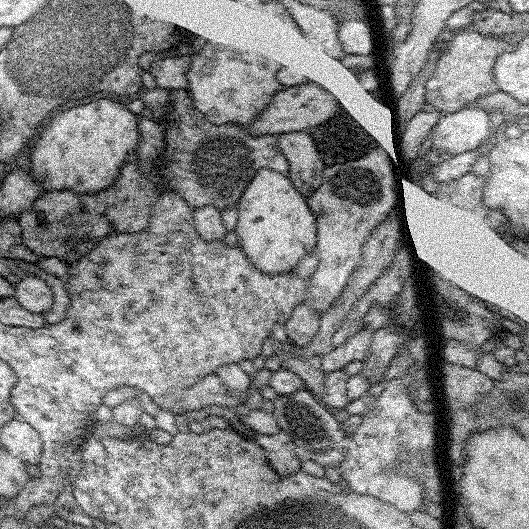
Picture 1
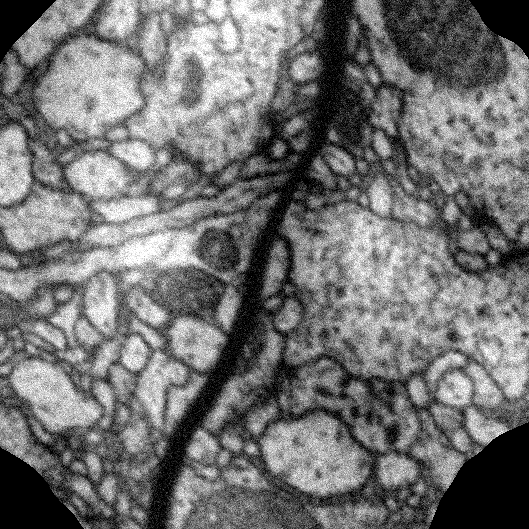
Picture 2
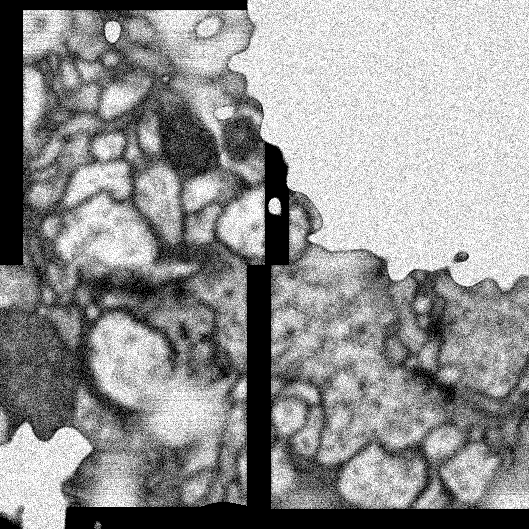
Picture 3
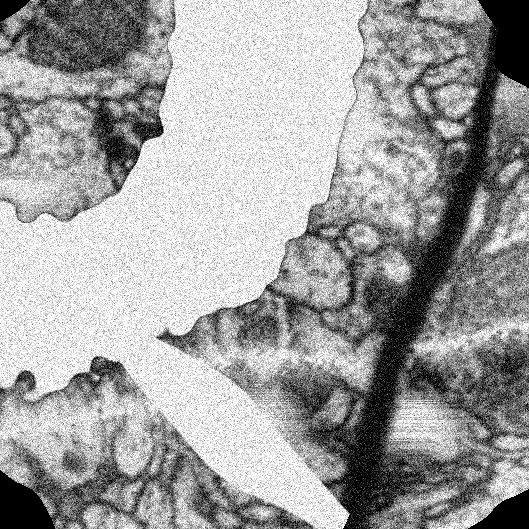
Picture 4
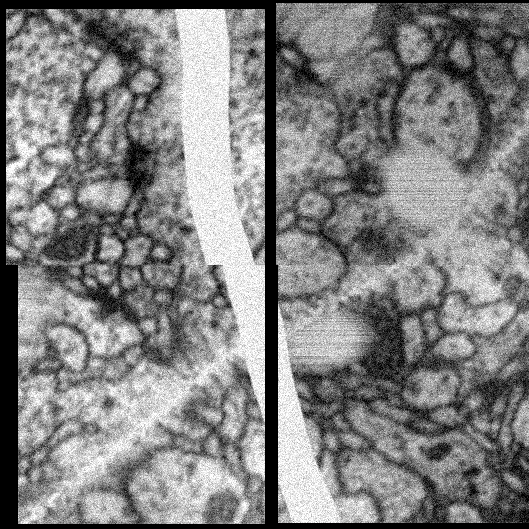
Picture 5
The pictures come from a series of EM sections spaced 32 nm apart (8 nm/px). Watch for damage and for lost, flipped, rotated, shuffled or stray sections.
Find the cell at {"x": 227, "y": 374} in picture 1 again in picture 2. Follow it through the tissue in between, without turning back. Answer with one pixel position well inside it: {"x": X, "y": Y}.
{"x": 380, "y": 192}

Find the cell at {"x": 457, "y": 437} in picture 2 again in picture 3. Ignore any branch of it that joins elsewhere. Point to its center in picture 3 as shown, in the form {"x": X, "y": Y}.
{"x": 227, "y": 461}

